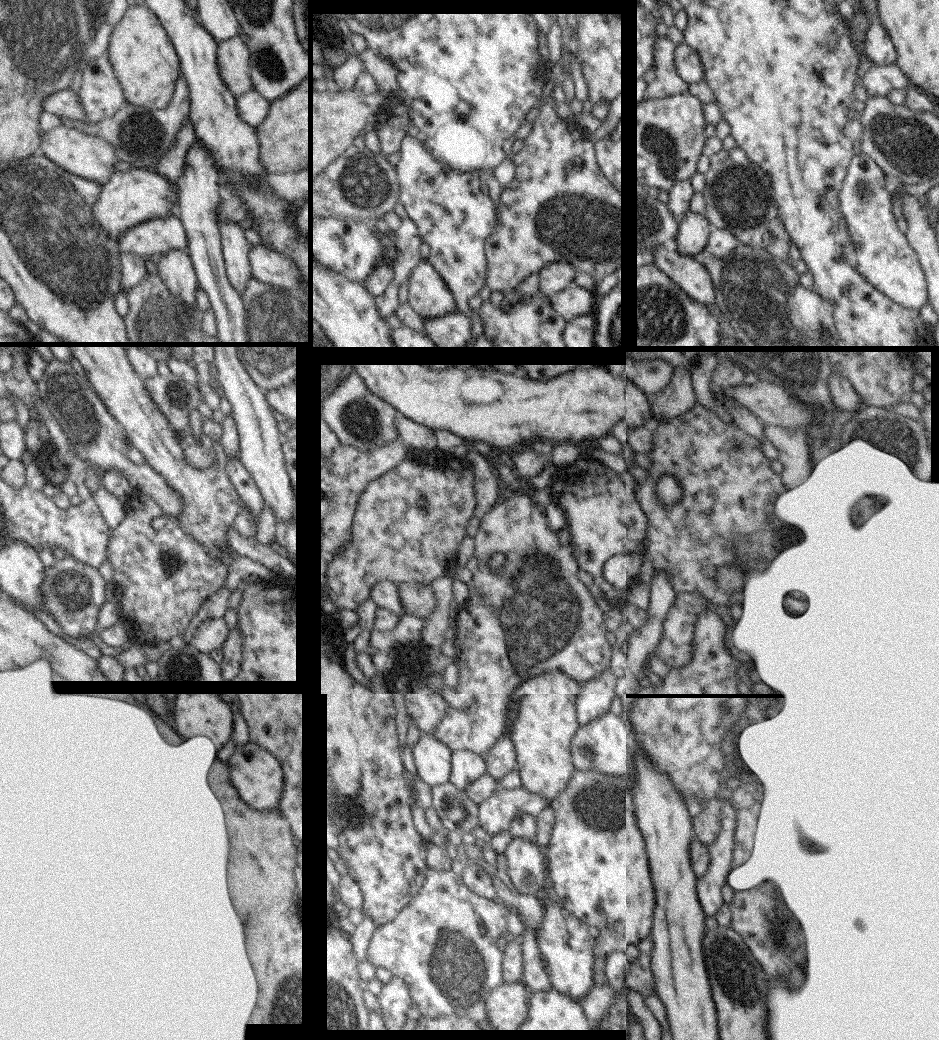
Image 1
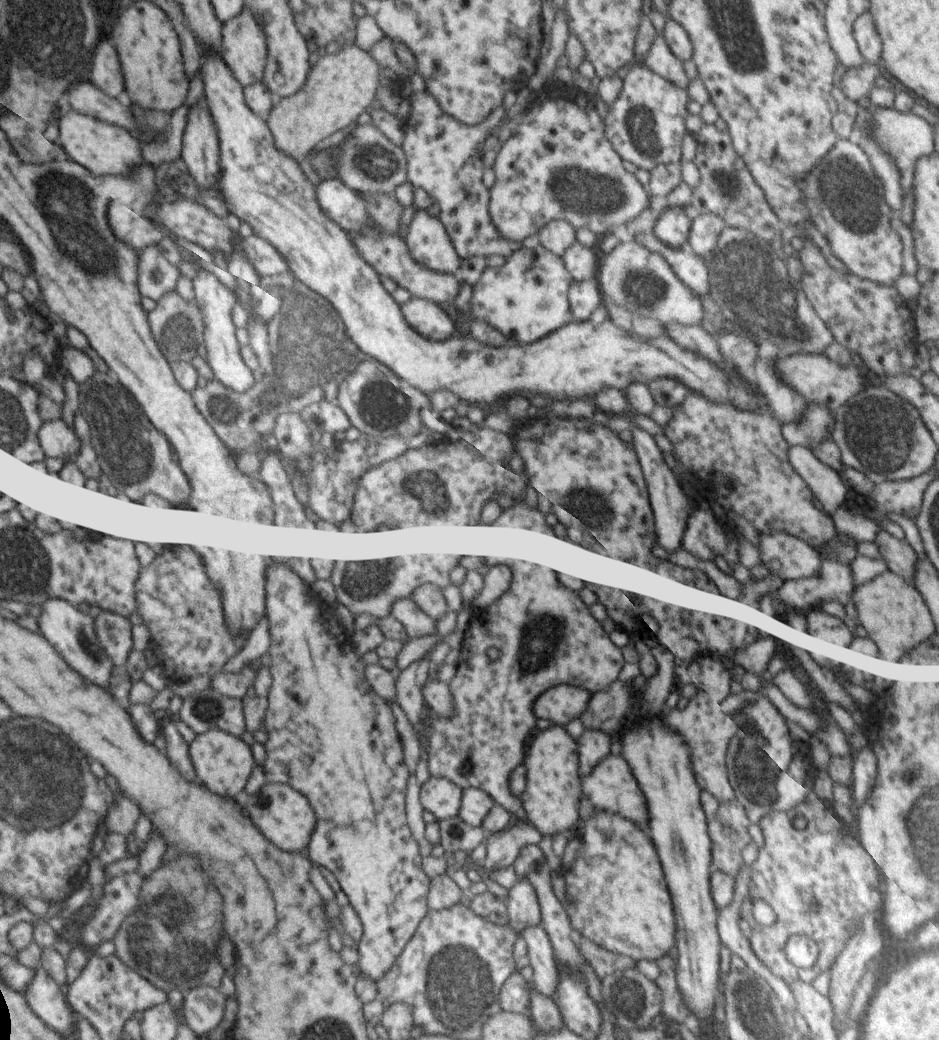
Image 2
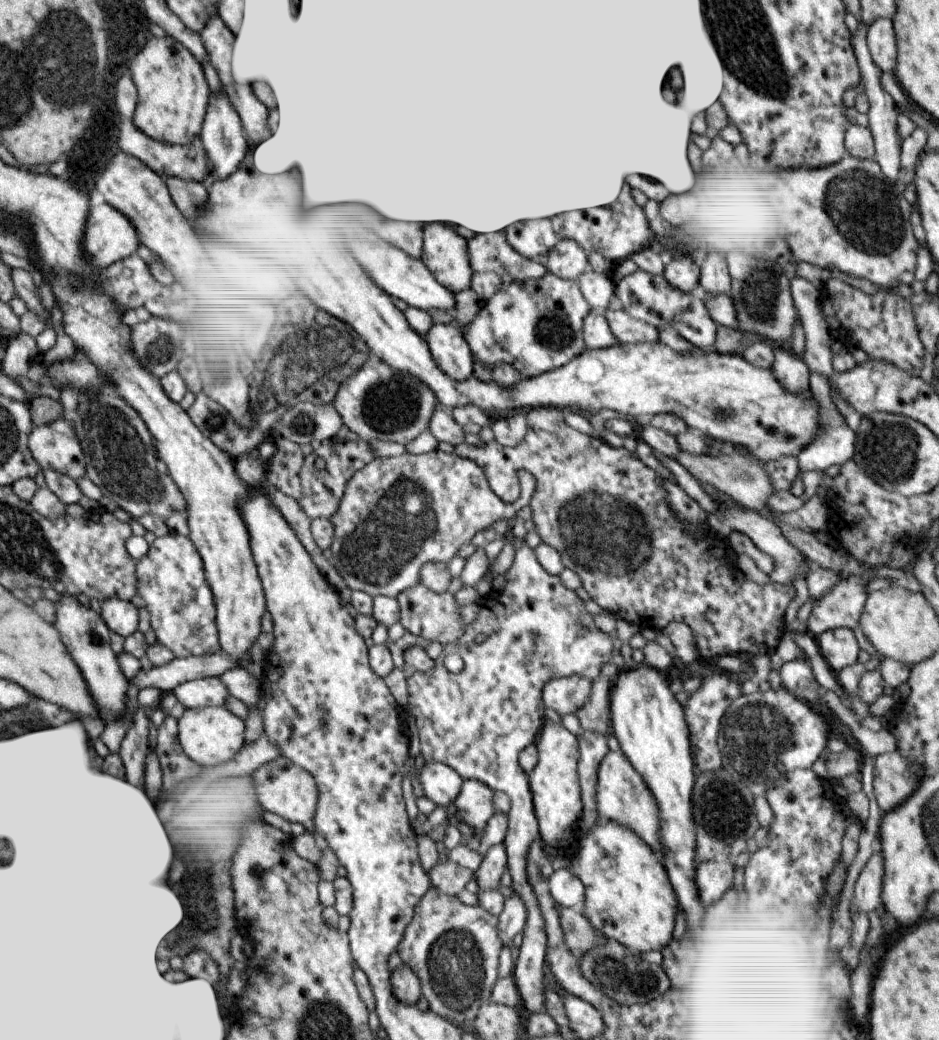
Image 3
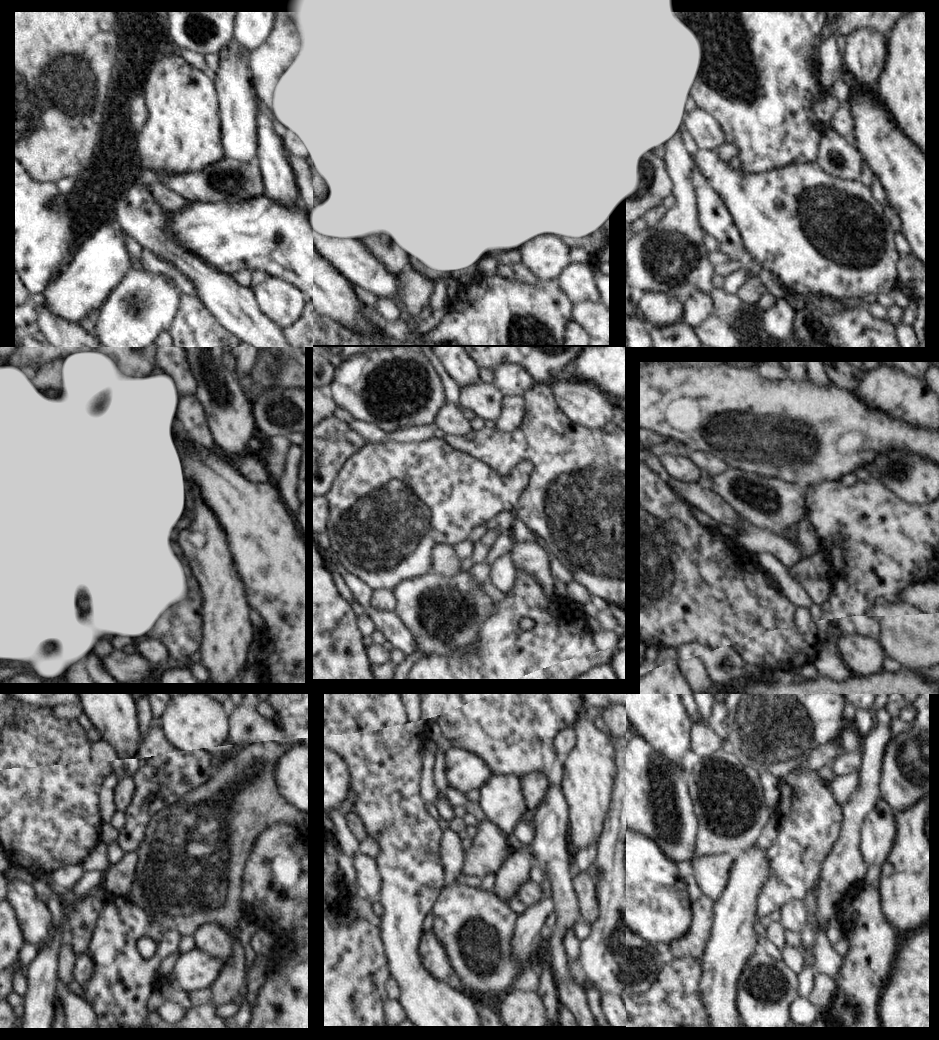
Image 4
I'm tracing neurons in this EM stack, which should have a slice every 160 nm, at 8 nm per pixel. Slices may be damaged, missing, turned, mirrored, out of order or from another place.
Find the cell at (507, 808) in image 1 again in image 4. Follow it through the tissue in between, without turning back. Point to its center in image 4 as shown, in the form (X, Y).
(515, 871)

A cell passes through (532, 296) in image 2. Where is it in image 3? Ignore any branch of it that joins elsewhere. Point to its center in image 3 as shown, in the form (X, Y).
(538, 326)

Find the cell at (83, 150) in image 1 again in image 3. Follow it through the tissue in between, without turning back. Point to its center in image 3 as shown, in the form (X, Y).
(134, 188)

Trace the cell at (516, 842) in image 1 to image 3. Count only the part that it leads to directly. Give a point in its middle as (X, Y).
(512, 923)

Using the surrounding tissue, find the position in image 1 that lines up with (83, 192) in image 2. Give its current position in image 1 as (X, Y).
(64, 193)

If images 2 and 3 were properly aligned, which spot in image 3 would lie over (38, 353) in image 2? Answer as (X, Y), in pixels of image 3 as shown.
(23, 362)

